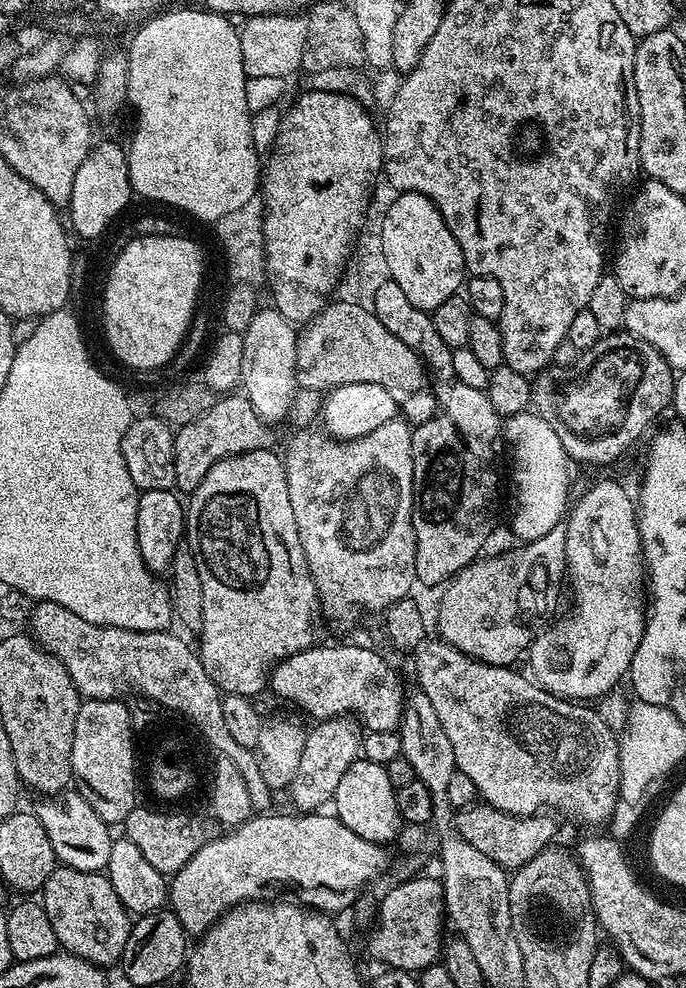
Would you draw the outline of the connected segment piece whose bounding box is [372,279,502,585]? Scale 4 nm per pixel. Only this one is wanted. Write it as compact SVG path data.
M388 279L379 287L372 312L394 338L402 338L410 350L420 355L437 380L434 391L438 415L425 424L415 425L412 434L412 525L416 535L417 581L421 585L443 585L485 551L484 543L492 532L496 495L500 492L496 443L499 445L502 440L502 424L496 418L488 420L493 411L487 391L475 392L470 385L452 380L456 376L452 369L453 349L438 338L431 315L414 306L398 282Z

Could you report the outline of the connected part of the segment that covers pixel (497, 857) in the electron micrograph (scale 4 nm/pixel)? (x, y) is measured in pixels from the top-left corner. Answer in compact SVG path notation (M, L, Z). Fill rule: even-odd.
M473 802L455 813L454 827L462 838L466 838L466 842L470 842L470 846L478 846L478 850L482 850L482 854L486 854L486 858L490 858L498 867L517 870L555 841L552 840L556 836L555 818L552 814L511 816L492 804Z

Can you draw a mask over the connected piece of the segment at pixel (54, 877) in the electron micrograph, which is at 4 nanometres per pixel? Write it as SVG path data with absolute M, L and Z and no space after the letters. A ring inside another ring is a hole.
M57 866L43 886L42 903L50 918L50 926L54 926L57 945L63 951L101 966L109 966L108 964L112 963L115 965L119 961L120 955L126 950L126 942L130 938L134 920L118 898L118 894L114 894L114 886L110 886L104 872L87 872Z

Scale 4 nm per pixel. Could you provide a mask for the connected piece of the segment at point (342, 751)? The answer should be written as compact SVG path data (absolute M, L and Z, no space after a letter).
M332 716L329 720L313 723L307 729L305 746L299 759L297 774L294 775L290 787L292 800L299 811L312 814L324 803L331 801L338 790L338 782L342 782L342 774L350 770L350 766L362 752L362 725L355 716Z

